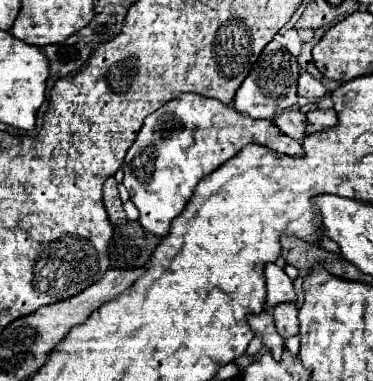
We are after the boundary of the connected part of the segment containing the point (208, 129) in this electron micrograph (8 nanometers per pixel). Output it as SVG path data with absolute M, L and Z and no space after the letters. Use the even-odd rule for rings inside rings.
M181 93L147 115L121 167L125 173L123 185L139 209L139 223L143 229L157 237L165 237L171 221L185 209L195 193L197 183L249 143L271 143L279 153L293 157L303 155L301 143L281 133L271 119L251 119L231 105L197 93Z

